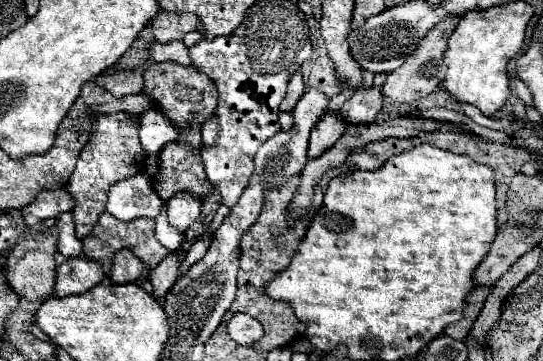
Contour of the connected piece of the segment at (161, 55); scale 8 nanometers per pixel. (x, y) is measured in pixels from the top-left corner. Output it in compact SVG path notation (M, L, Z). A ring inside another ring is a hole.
M173 41L173 43L167 43L167 45L161 45L161 43L151 45L151 61L153 63L157 63L157 61L175 61L175 63L185 65L185 67L195 67L191 63L189 49L185 47L183 41Z

